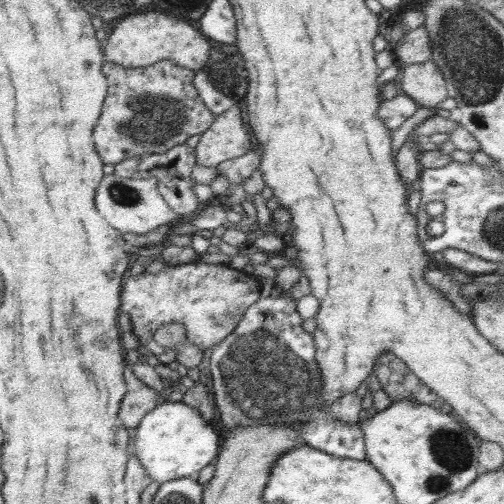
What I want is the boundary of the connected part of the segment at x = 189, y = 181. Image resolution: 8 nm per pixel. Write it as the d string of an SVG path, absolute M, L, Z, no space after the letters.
M182 143L163 153L148 153L124 159L122 162L115 164L114 173L131 179L155 178L158 192L162 199L167 202L167 206L173 212L176 212L180 219L189 219L203 207L203 204L198 201L194 192L194 186L197 183L192 179L192 168L196 165L196 151L194 151L194 147Z

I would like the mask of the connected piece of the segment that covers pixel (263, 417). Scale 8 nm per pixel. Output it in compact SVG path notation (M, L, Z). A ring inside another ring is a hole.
M288 293L275 298L260 297L246 309L233 332L213 348L205 375L212 380L216 413L230 430L262 424L294 424L302 441L312 448L364 461L362 429L336 419L329 409L324 409L320 399L320 369L314 359L314 336L304 330L297 304Z

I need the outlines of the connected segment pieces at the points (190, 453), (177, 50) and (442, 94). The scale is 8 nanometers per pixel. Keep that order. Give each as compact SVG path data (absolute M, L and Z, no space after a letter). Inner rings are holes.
M166 400L144 415L135 428L131 450L142 464L147 478L158 485L166 482L193 478L201 468L212 464L220 450L218 435L198 410L184 402Z
M160 12L136 14L118 22L102 45L104 60L123 67L146 67L159 60L171 60L190 70L200 71L206 66L212 46L210 40L190 23L168 18Z
M432 59L402 65L399 81L403 94L422 107L439 106L440 102L449 97L444 75Z

